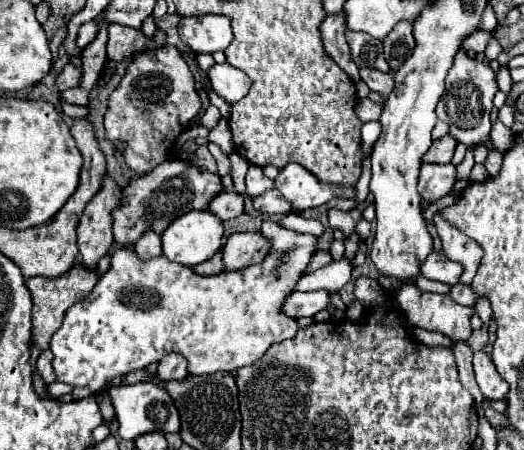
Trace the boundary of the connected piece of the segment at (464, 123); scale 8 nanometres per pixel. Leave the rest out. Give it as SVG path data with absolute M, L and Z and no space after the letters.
M460 50L456 52L454 66L446 76L446 90L436 108L438 120L446 122L450 126L448 134L466 146L472 146L472 144L492 146L490 144L490 128L492 128L490 112L492 112L492 98L496 92L498 92L498 84L496 84L494 70L482 60L470 58L464 50Z

